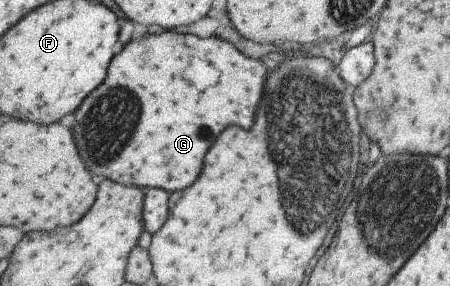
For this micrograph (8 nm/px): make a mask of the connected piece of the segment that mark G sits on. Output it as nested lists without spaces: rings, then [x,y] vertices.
[[[152,30],[152,33],[145,35],[143,39],[131,39],[124,46],[123,53],[119,53],[119,57],[114,57],[114,61],[111,61],[111,63],[115,63],[115,65],[111,65],[107,81],[99,89],[95,89],[95,93],[91,93],[91,97],[87,97],[87,101],[77,111],[75,137],[79,137],[79,149],[83,153],[83,161],[87,161],[87,167],[91,169],[91,175],[101,175],[103,179],[107,177],[113,183],[127,185],[127,187],[141,187],[144,190],[147,188],[165,189],[167,193],[187,189],[199,179],[203,163],[205,163],[205,155],[211,149],[211,145],[217,141],[217,135],[225,131],[225,127],[239,125],[239,127],[249,131],[255,125],[257,111],[259,111],[259,105],[265,97],[267,77],[269,77],[269,67],[265,63],[239,53],[239,49],[235,45],[231,45],[231,43],[219,39],[219,37],[199,39],[199,37],[193,37],[193,35],[179,35],[175,31]]]

